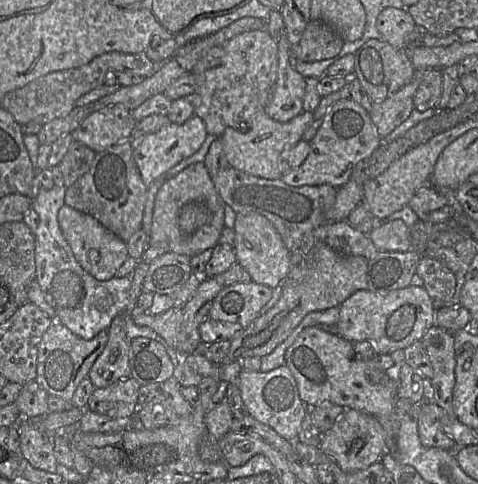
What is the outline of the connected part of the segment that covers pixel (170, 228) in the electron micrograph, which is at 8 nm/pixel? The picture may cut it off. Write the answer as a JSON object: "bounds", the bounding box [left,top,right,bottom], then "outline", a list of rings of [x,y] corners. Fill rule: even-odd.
{"bounds":[148,162,225,257],"outline":[[[204,162],[194,163],[175,177],[166,181],[155,197],[152,227],[148,237],[148,246],[166,248],[166,252],[193,257],[207,249],[213,249],[218,243],[225,227],[225,205],[218,194],[212,177]],[[200,201],[211,211],[211,221],[194,233],[183,233],[178,224],[178,215],[182,206],[188,202]]]}

